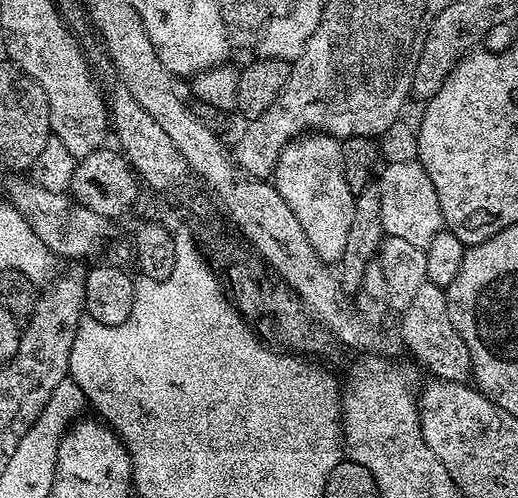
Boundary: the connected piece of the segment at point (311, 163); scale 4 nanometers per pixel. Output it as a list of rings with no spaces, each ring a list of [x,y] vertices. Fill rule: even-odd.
[[[299,134],[286,145],[286,149],[280,154],[278,165],[272,173],[273,187],[288,202],[292,214],[304,228],[305,234],[312,242],[316,254],[324,262],[341,261],[344,254],[344,246],[348,242],[348,230],[352,227],[352,210],[356,193],[350,189],[344,178],[344,166],[342,165],[342,146],[335,137],[325,134]]]

